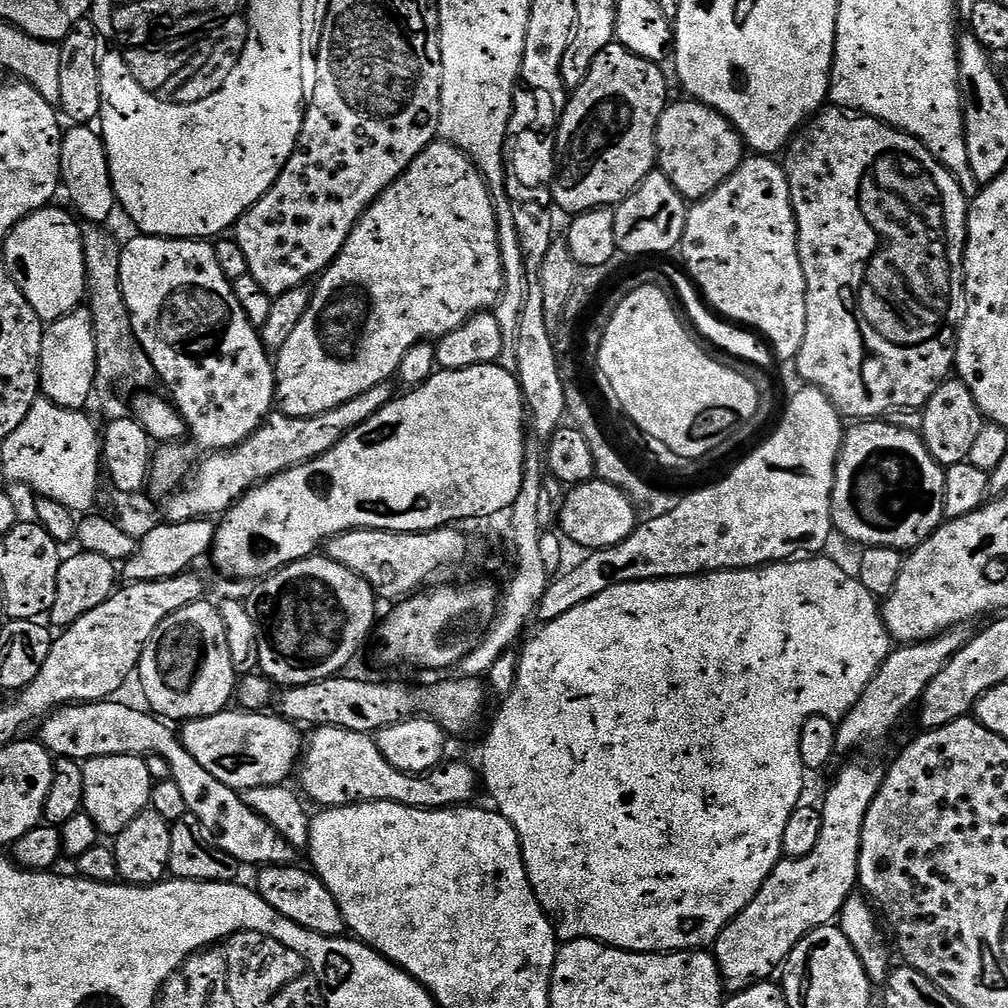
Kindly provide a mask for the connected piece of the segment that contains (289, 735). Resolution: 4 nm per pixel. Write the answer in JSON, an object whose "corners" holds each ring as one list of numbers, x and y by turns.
{"corners":[[225,710,201,720,190,720,179,729,186,750,210,770,218,782,237,790,283,785,288,775,297,771,302,760,301,729,279,714,264,716,263,711]]}

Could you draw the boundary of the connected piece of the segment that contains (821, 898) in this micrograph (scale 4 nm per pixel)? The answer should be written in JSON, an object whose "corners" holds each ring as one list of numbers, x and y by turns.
{"corners":[[852,764,842,769,820,812,822,834,818,846,814,846,809,856,781,859,750,906,720,931,714,955,729,993,771,981,800,939,814,928,831,925,839,917,844,903,858,888,864,819,882,781,884,772,881,769,867,768,864,764]]}

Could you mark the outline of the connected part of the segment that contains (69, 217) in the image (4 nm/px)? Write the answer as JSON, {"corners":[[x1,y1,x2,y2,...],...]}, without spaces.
{"corners":[[56,207,38,209,22,222,18,222,18,226,14,226,14,230,2,240,4,244,2,259,6,262,8,273,12,275,12,281,18,286,18,290,22,290,26,302,30,302,30,306,38,314,41,322,57,320,81,307,88,286,84,261,85,233,82,228,80,232,81,225,71,211,63,212,62,209]]}

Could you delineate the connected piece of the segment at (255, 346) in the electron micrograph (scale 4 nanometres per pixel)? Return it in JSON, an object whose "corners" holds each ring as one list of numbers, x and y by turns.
{"corners":[[136,234,129,244,125,243,120,249,120,277,122,278,122,294,126,306,130,310,130,322,134,326,134,334,146,350,150,362,154,366,157,377,168,387,167,395,171,403,178,409,180,416,184,419,187,431,190,436,196,439,200,448,205,448,205,453,222,452,230,448,236,448,246,438,250,438,257,432,268,419,276,404,276,370,273,357,264,346,258,329,252,325,250,318,238,306,238,298,232,289,232,281,222,274,222,266,218,266,216,249,208,240,171,240,165,236,146,236]]}

